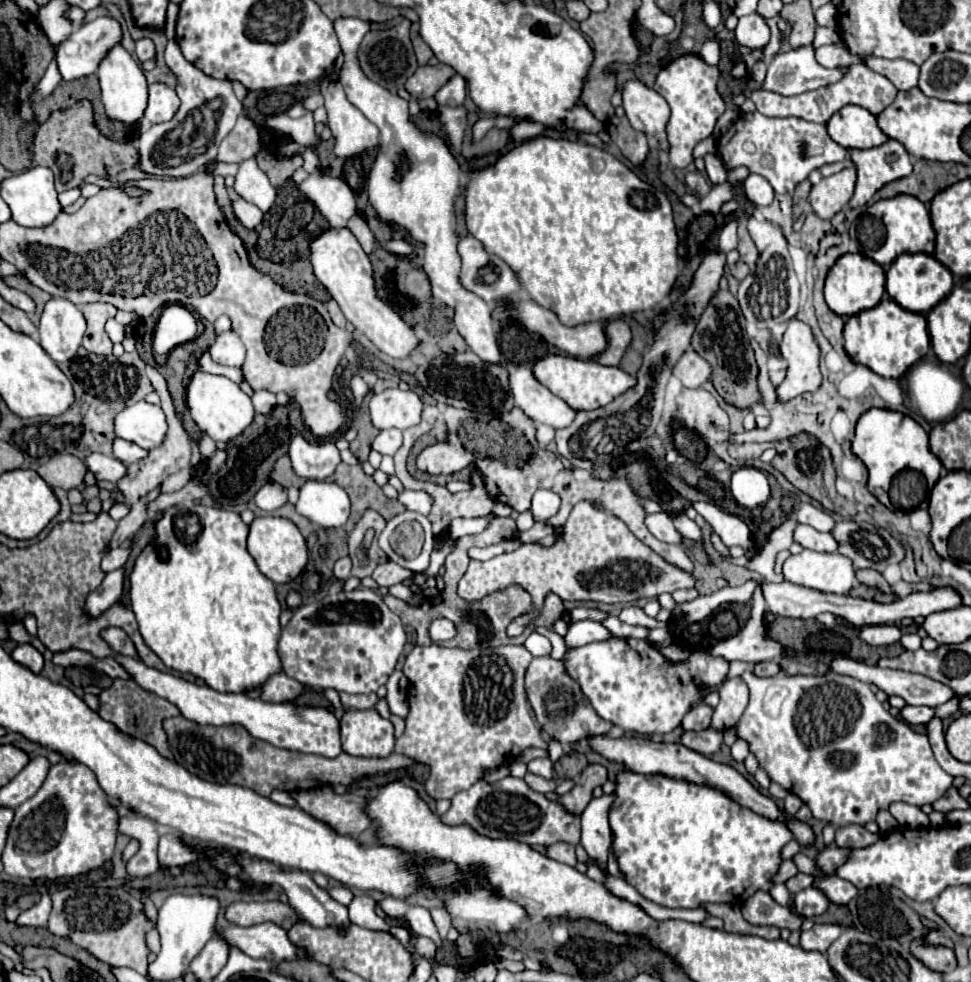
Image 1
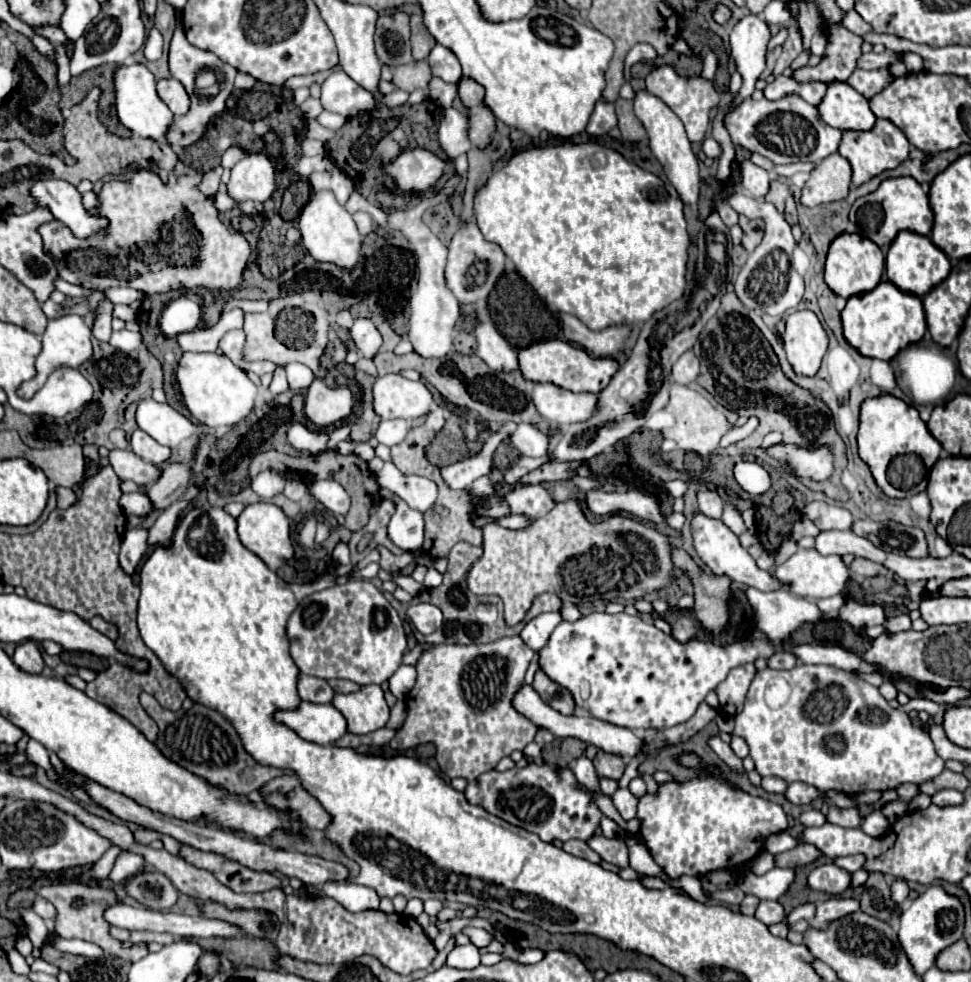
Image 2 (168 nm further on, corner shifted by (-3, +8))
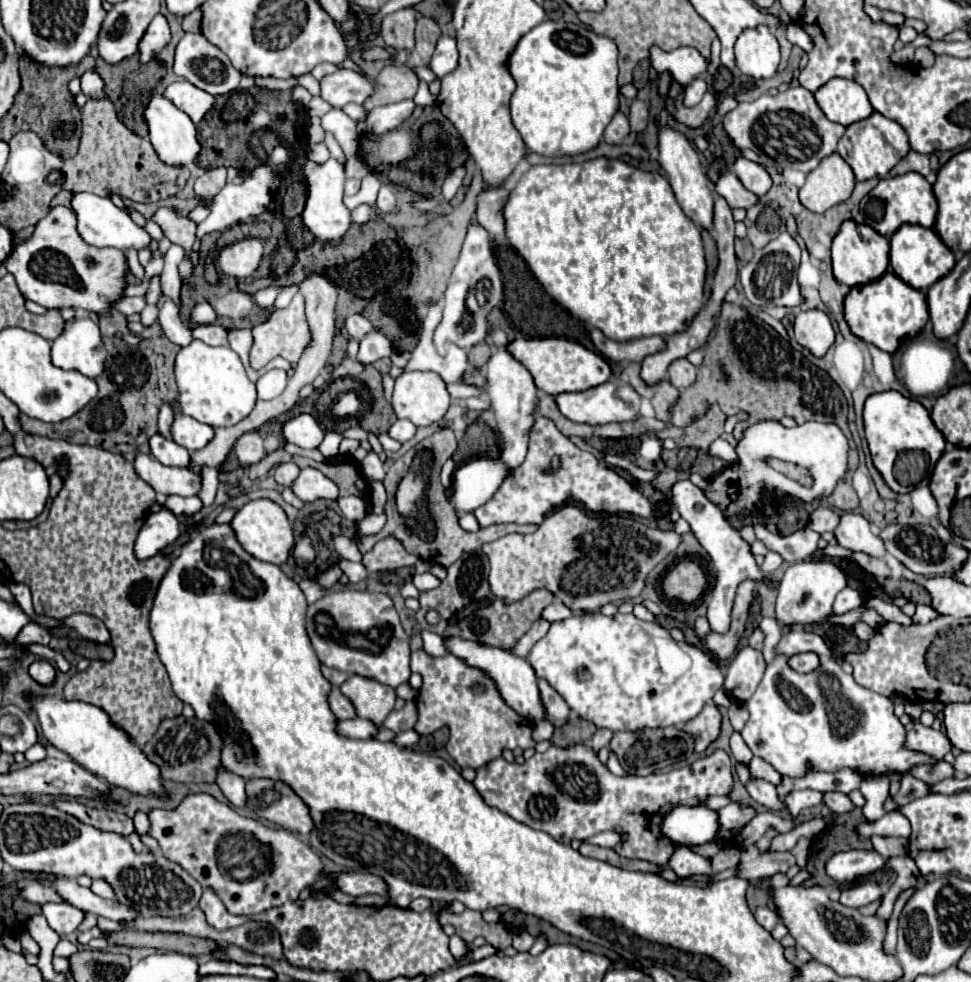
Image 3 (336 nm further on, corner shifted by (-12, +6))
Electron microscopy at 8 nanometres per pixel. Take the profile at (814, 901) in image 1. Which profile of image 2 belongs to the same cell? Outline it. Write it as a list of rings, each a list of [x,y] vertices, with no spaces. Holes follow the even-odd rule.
[[[834,863],[820,865],[812,869],[812,873],[808,875],[808,885],[812,889],[820,889],[830,895],[840,895],[850,885],[850,881],[852,881],[852,873]]]

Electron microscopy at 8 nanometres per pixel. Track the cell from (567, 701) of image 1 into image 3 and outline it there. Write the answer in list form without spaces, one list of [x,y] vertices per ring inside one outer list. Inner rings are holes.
[[[539,679],[539,691],[541,691],[541,699],[543,699],[543,705],[547,709],[547,717],[555,723],[565,723],[571,715],[571,709],[569,705],[563,701],[563,697],[559,697],[559,693],[543,679]]]

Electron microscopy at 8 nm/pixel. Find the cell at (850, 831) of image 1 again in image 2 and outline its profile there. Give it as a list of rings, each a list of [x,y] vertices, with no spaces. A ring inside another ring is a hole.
[[[830,807],[828,809],[828,821],[840,827],[860,827],[862,817],[858,815],[856,807],[848,807],[848,809],[838,809],[838,807]]]

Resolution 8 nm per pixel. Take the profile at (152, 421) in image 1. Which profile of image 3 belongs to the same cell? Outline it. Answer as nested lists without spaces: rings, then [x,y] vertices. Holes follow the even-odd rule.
[[[179,413],[173,419],[171,435],[173,435],[173,441],[179,443],[181,447],[185,447],[189,451],[197,451],[197,449],[203,449],[211,441],[213,427]]]

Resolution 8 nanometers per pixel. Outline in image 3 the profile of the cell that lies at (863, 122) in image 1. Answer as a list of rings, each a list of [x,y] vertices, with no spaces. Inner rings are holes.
[[[841,77],[825,83],[815,93],[815,99],[829,121],[841,123],[845,127],[863,121],[873,113],[865,89],[861,85],[855,85],[855,81],[847,81]]]

